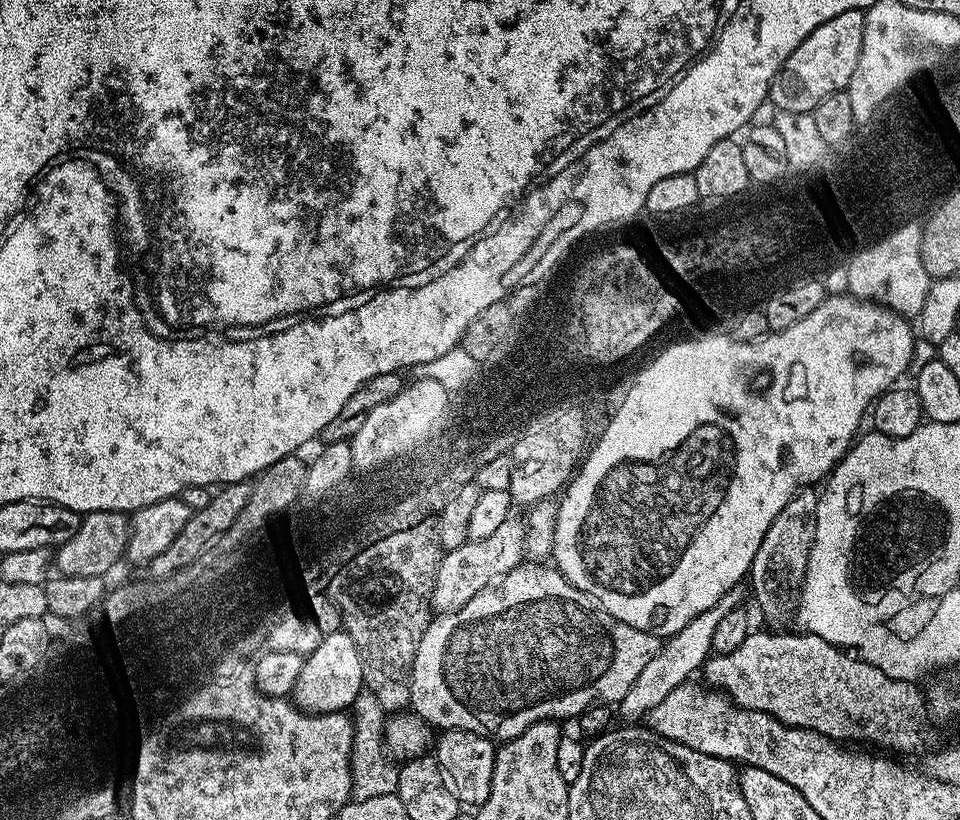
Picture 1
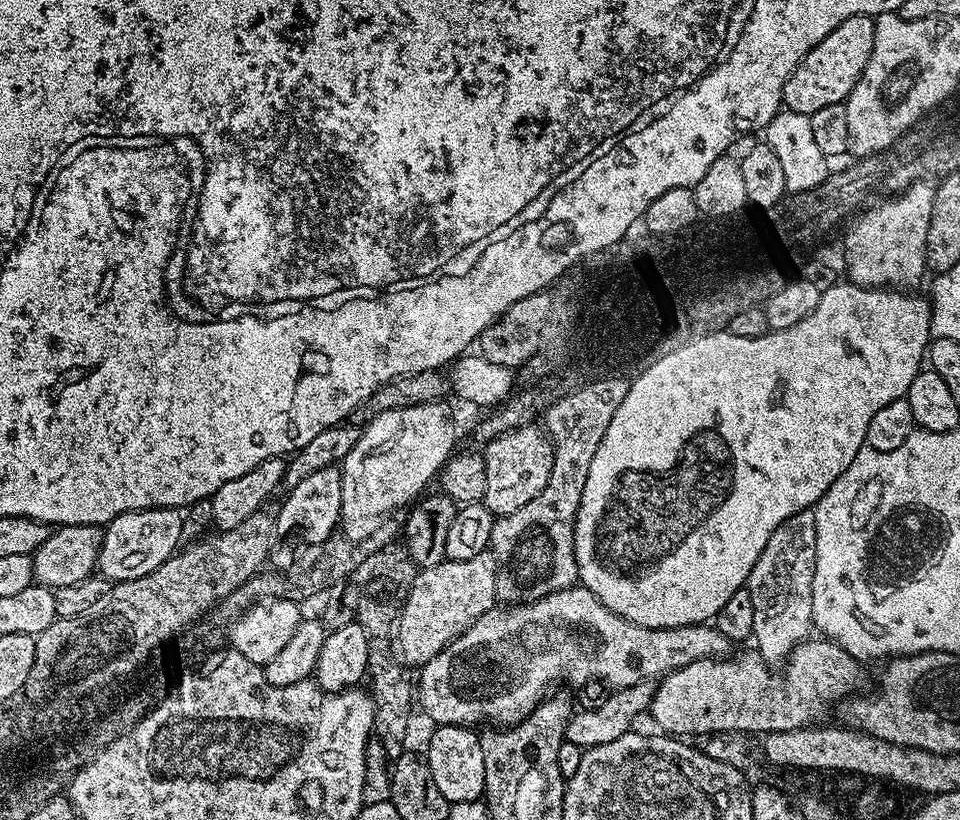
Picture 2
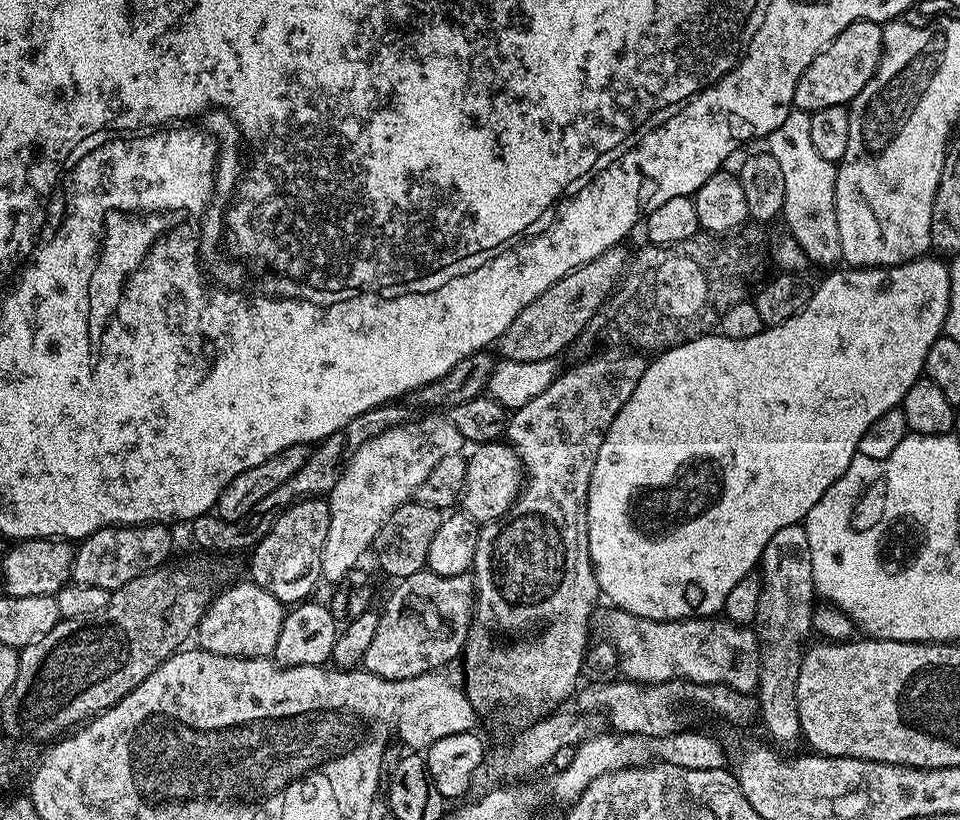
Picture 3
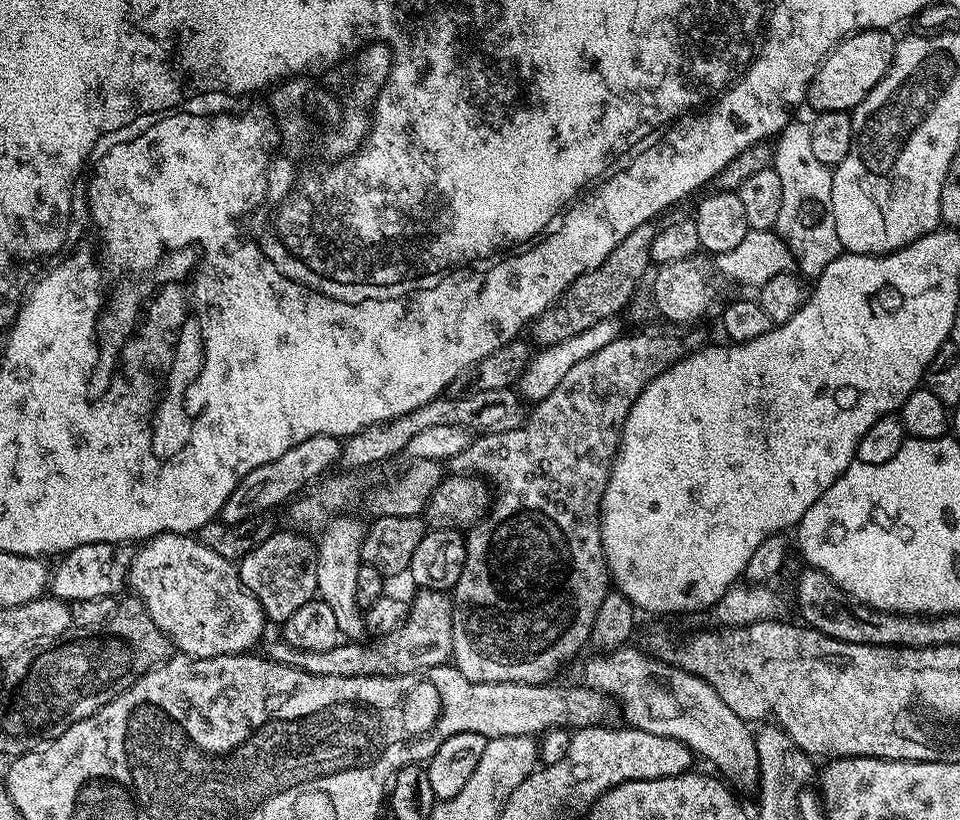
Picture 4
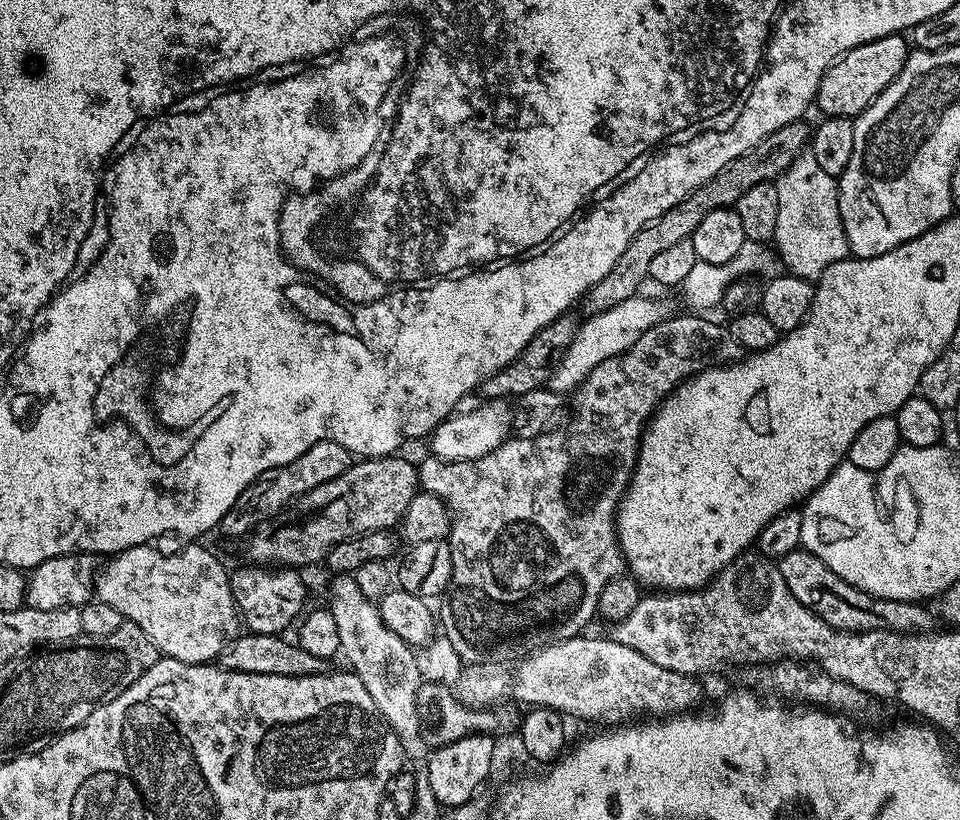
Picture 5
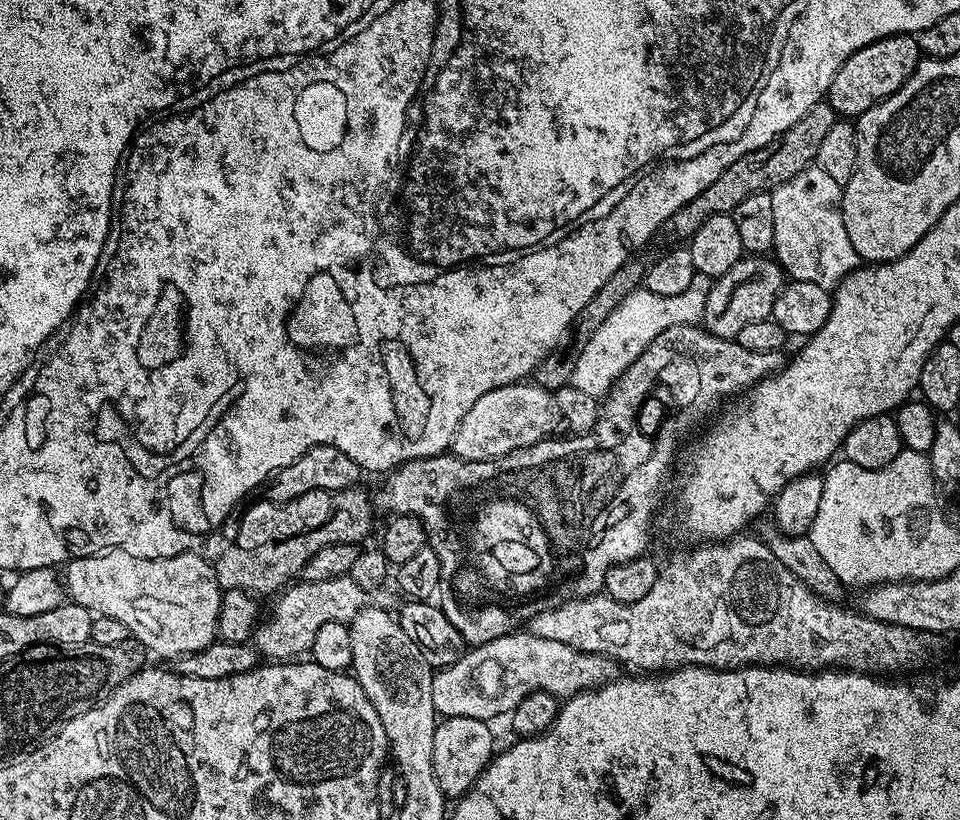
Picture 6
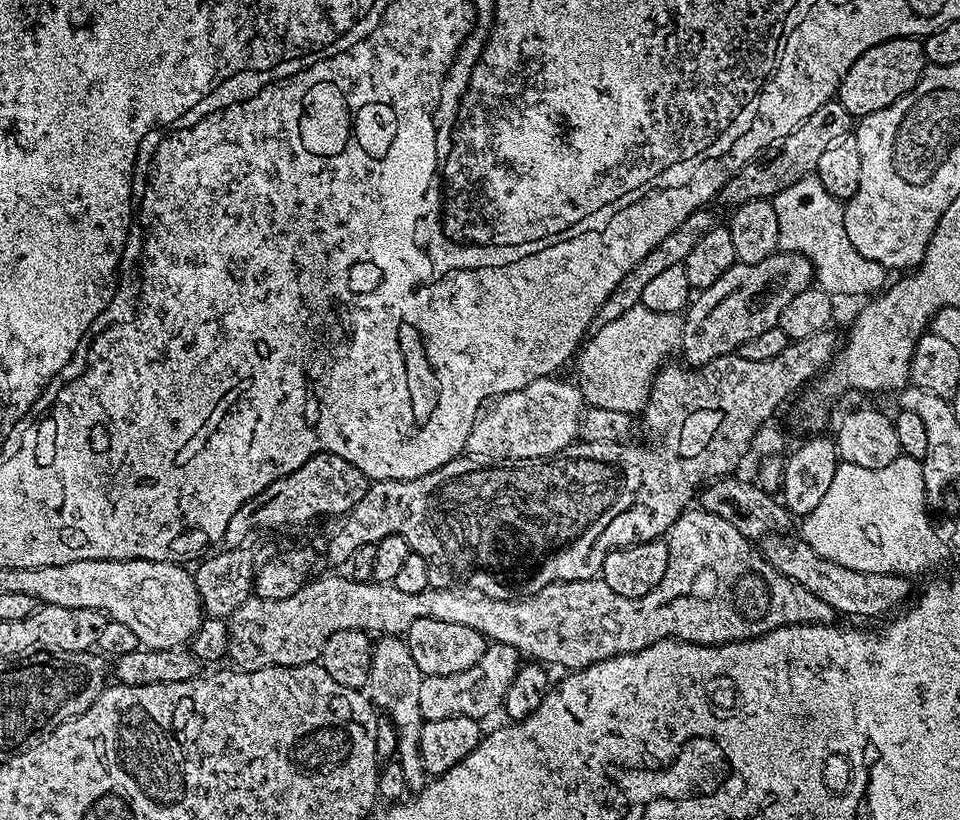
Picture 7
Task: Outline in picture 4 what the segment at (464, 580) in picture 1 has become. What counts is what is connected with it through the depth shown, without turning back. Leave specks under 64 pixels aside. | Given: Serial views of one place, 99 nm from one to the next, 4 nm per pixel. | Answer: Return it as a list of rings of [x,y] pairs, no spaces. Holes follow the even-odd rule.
[[[421,589],[415,593],[416,598],[409,603],[408,614],[403,623],[394,631],[381,637],[375,641],[374,645],[364,647],[363,643],[357,641],[339,642],[334,648],[324,650],[324,652],[310,652],[310,650],[302,650],[294,645],[290,645],[283,638],[277,638],[272,641],[264,654],[269,660],[276,661],[282,665],[290,665],[291,668],[302,669],[306,673],[318,674],[326,677],[344,677],[354,678],[362,676],[384,676],[399,675],[421,672],[431,667],[443,665],[449,661],[453,648],[453,632],[452,632],[452,601],[451,597],[440,591],[430,591]]]

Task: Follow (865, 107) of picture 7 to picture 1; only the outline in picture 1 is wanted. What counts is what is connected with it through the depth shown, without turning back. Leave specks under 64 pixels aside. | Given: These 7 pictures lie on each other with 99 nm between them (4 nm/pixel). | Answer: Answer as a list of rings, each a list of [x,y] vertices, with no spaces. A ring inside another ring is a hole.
[[[861,9],[846,10],[830,22],[822,22],[814,34],[782,62],[778,74],[770,82],[768,100],[776,112],[812,112],[830,94],[847,89],[850,74],[858,66],[858,54],[862,54],[862,30],[864,29],[864,12]]]

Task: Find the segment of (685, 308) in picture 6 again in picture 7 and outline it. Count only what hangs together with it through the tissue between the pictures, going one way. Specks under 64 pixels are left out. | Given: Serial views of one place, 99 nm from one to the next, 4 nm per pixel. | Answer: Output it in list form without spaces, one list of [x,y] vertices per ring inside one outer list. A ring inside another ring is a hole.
[[[641,304],[632,307],[583,345],[577,359],[576,378],[581,396],[591,407],[622,410],[629,414],[641,411],[656,371],[668,358],[666,356],[679,347],[683,332],[681,313],[652,311]]]

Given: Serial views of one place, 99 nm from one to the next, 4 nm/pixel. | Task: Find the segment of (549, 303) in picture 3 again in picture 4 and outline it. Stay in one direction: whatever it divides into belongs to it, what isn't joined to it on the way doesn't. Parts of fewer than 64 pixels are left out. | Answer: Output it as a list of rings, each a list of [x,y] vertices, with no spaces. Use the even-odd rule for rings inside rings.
[[[652,222],[638,224],[634,230],[630,230],[626,238],[599,266],[573,280],[568,289],[560,295],[559,300],[532,321],[531,339],[540,346],[563,342],[566,338],[571,338],[574,334],[594,326],[596,322],[615,317],[618,312],[623,313],[631,302],[640,280],[652,264],[650,246],[654,242],[657,231],[657,225]]]

